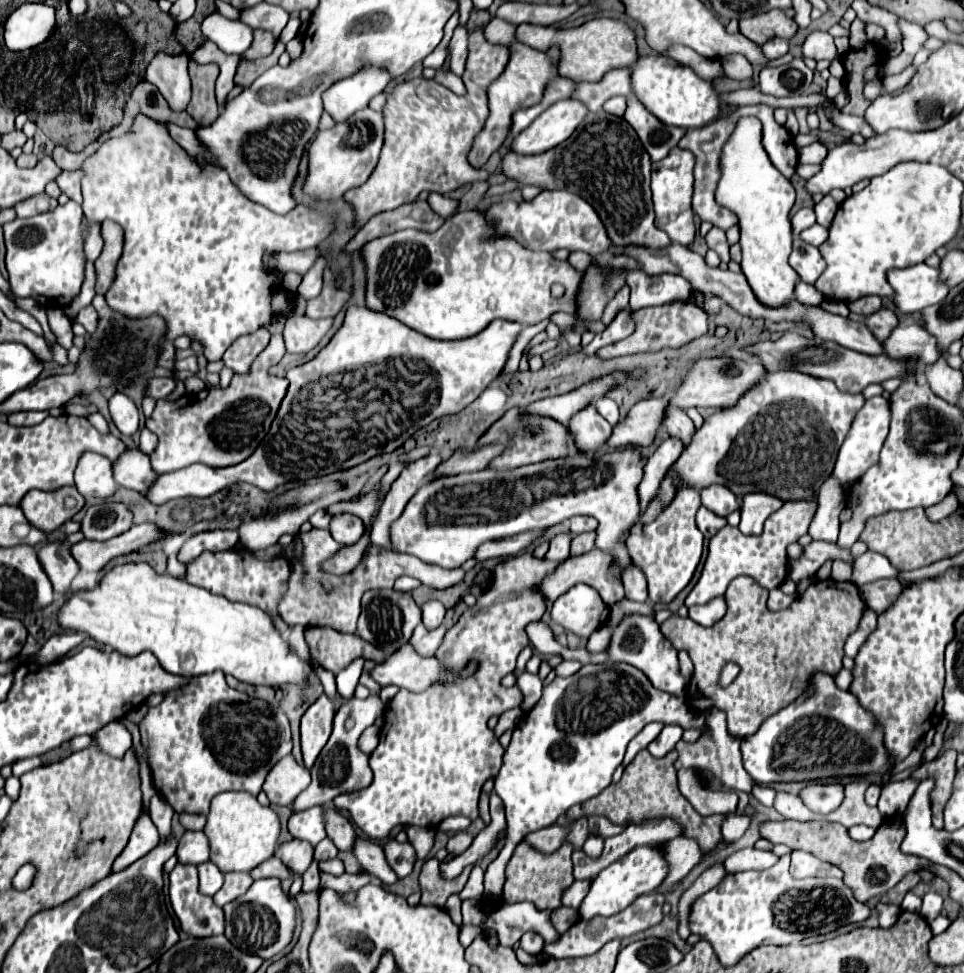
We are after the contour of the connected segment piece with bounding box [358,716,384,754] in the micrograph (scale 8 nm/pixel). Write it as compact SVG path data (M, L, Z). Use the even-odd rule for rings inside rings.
M380 716L380 718L376 718L376 722L368 728L368 730L364 730L364 734L360 736L360 742L358 742L358 746L360 746L360 750L362 752L366 752L366 754L370 754L376 746L378 746L378 734L380 734L380 726L384 726L384 716Z

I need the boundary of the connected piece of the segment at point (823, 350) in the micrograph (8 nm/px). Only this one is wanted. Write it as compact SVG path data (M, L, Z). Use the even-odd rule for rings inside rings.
M784 332L778 340L756 342L752 346L746 346L744 350L748 354L756 356L768 372L798 370L798 372L814 376L814 378L832 380L844 392L862 392L868 384L880 384L888 378L902 378L904 368L912 362L912 360L892 360L892 358L882 358L882 356L860 354L860 352L838 346L836 342L824 342L820 338L816 338L816 340L804 338L796 332Z

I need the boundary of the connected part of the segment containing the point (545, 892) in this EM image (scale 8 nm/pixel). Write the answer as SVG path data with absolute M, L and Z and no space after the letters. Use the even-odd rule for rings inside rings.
M518 846L506 866L506 884L500 902L512 904L528 900L536 904L540 910L558 910L562 906L562 890L568 888L568 858L562 856L558 860L558 856L552 856L554 860L550 860L550 854L546 854L544 858L546 860L542 860L542 854L532 846Z

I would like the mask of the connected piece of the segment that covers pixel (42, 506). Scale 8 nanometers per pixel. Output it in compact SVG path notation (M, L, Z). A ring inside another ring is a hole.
M62 488L54 492L40 492L40 490L30 490L22 502L20 508L26 516L26 520L40 528L42 532L54 532L58 526L62 526L66 520L70 520L74 514L80 512L84 506L84 498L76 488ZM72 496L76 500L74 508L66 508L64 500Z

